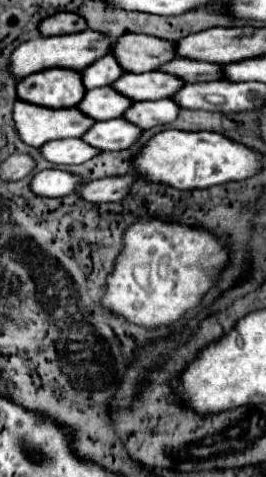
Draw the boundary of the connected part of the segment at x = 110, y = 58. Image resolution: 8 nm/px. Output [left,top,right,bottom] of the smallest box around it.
[82,53,126,89]

